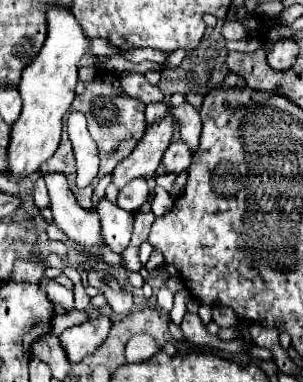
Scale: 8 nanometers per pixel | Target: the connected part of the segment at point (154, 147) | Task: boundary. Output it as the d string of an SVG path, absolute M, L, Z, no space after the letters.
M167 115L165 119L157 121L153 127L149 127L145 131L145 135L141 137L141 141L137 143L137 147L133 149L133 153L129 157L125 157L125 161L121 161L117 165L117 169L113 171L113 183L117 187L125 187L129 181L137 179L137 177L151 177L155 173L155 169L161 163L161 157L165 153L165 149L171 143L173 137L173 127L175 121L171 115Z

